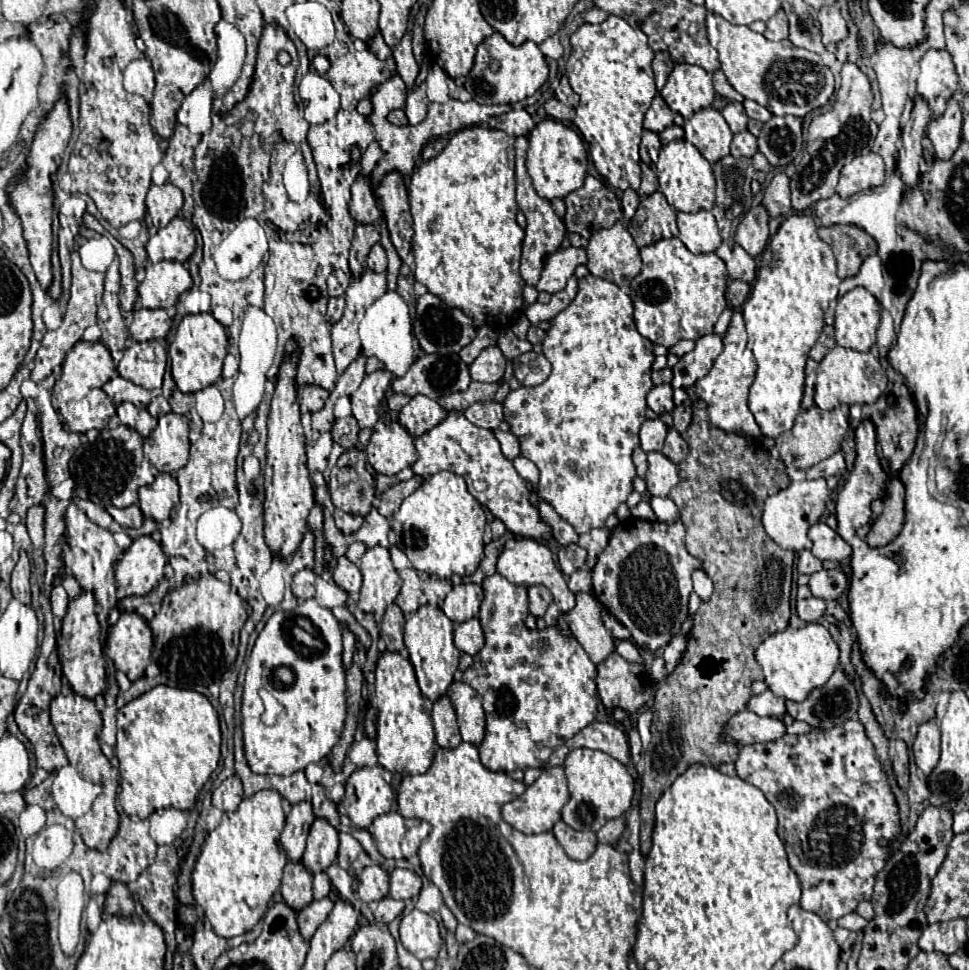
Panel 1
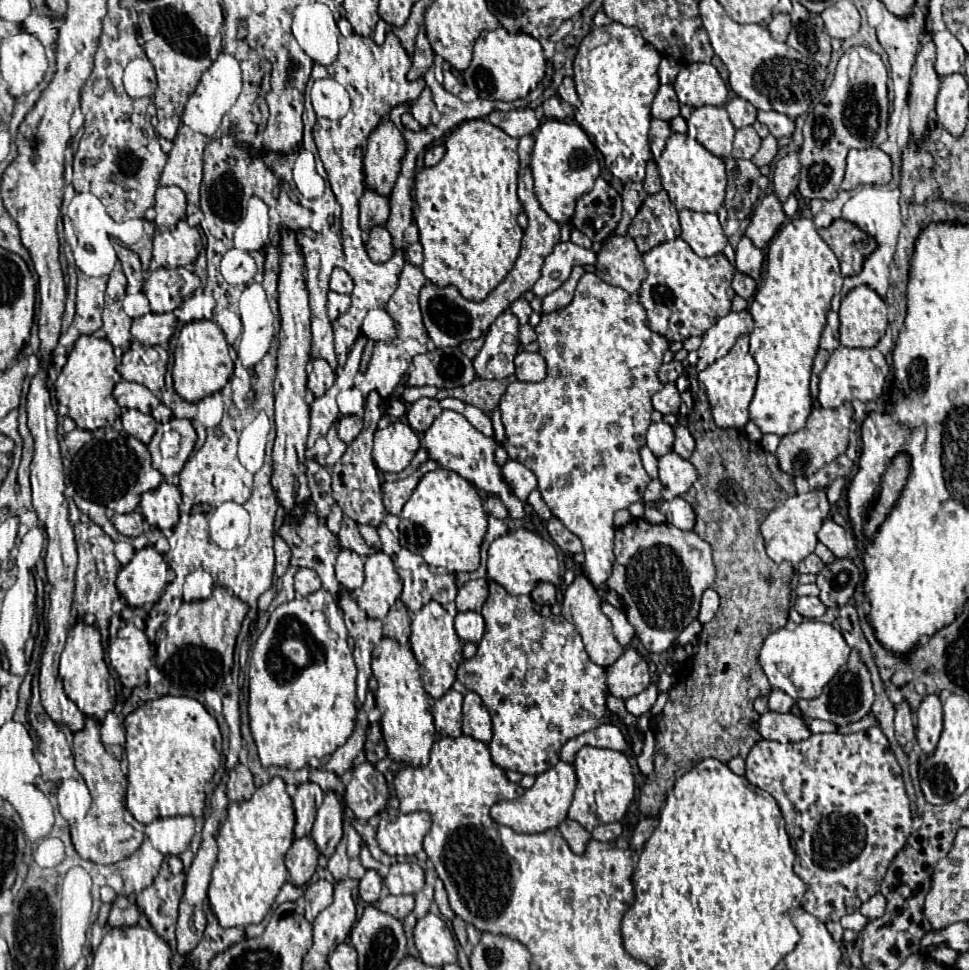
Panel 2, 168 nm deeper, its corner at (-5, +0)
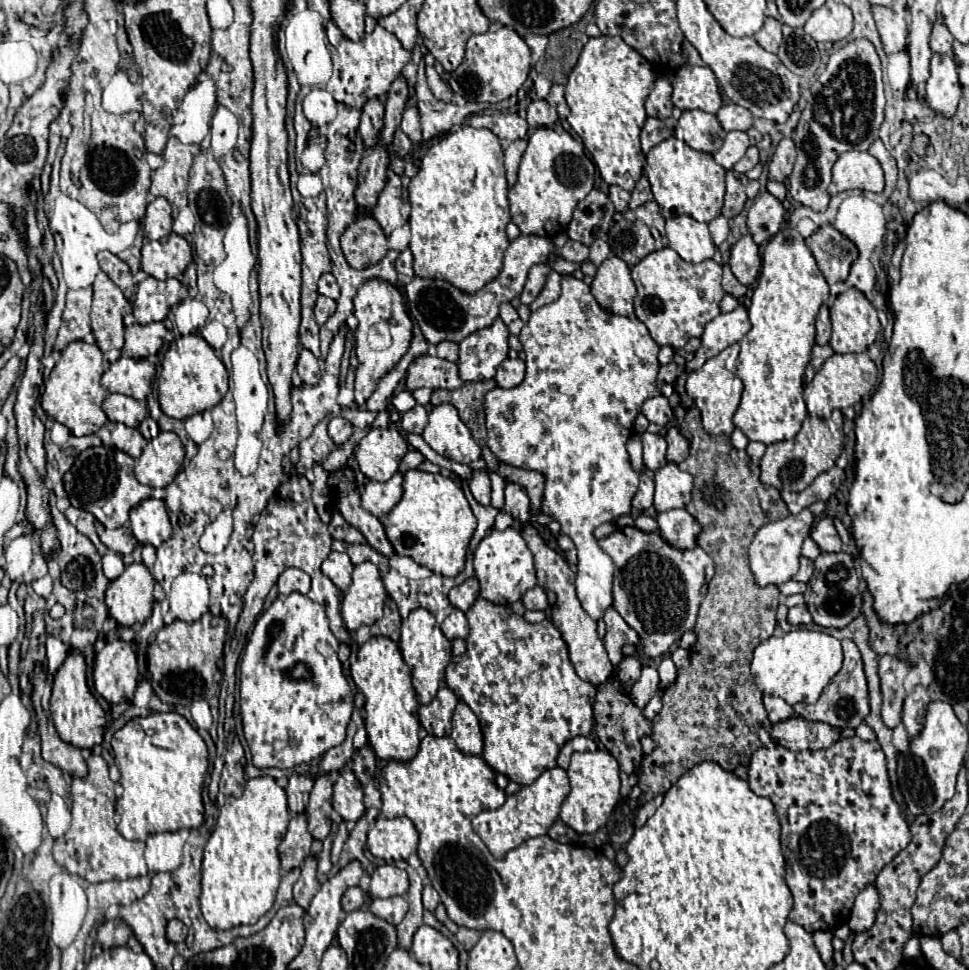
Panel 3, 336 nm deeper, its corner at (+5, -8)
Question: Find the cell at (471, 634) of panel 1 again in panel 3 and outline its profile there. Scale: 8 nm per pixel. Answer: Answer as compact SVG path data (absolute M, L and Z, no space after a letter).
M453 611L449 617L445 617L445 621L441 623L441 631L443 635L453 641L453 639L467 639L469 635L469 623L465 619L463 611Z

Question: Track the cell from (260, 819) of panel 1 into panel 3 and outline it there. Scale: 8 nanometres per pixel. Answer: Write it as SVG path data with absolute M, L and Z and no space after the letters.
M273 777L249 779L239 799L225 799L217 825L205 845L201 867L201 913L209 927L223 931L253 925L273 907L281 879L277 847L287 825L287 797Z

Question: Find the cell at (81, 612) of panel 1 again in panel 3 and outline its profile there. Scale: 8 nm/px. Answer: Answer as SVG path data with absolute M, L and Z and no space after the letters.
M69 651L65 661L55 673L53 679L53 695L51 695L51 715L55 721L55 729L61 739L73 743L81 749L91 749L99 745L103 739L103 725L105 725L105 711L97 703L95 695L87 685L87 665L85 657L79 651Z

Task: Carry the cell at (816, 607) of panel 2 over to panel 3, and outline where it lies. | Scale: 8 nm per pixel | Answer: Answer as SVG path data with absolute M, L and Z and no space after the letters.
M797 605L797 607L789 609L787 621L791 625L809 625L811 623L811 613L809 613L809 609L805 605Z

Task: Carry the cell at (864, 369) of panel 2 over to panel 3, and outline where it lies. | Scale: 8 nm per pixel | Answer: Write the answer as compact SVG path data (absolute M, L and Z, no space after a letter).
M847 353L847 355L831 355L823 367L817 371L813 381L805 387L803 397L807 403L809 415L829 417L833 409L847 409L863 401L877 383L877 367L867 357L867 353Z

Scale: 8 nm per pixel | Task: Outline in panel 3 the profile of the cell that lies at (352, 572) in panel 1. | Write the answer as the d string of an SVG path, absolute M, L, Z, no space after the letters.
M331 551L331 555L323 561L321 565L323 575L327 575L341 591L347 591L351 585L351 573L353 573L353 563L349 561L349 555Z

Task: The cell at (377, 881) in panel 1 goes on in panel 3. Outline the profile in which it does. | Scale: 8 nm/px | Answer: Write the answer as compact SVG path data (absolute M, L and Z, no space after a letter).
M351 887L345 891L343 899L341 899L341 905L343 905L343 911L355 911L355 909L361 909L365 905L365 893L359 889L359 887Z

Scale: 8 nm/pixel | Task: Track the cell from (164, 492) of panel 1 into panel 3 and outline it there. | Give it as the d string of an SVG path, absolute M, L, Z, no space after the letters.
M145 499L135 505L129 513L131 531L141 545L159 547L163 541L171 537L171 523L165 501L161 499Z

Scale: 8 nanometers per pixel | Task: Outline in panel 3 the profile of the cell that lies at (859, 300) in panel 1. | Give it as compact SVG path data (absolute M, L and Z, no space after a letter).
M853 287L835 299L830 307L830 317L833 335L829 345L835 353L867 351L881 331L875 307L861 291Z

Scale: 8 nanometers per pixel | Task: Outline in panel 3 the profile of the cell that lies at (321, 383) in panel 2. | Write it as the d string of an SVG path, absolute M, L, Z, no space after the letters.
M301 349L299 361L297 361L297 373L305 385L317 385L319 383L319 379L321 379L319 361L315 359L315 355L311 351Z

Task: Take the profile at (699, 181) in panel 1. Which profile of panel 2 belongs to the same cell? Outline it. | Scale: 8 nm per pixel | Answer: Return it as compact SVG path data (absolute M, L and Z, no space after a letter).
M673 133L657 159L657 169L661 175L663 189L669 193L671 203L681 209L691 211L709 211L717 213L725 199L725 187L727 187L727 175L725 175L725 163L721 157L709 153L699 141L691 139L683 133Z

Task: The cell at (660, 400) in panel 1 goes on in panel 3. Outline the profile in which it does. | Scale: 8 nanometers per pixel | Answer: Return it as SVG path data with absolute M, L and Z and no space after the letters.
M657 395L657 397L651 397L643 403L643 415L651 421L651 423L657 423L657 425L667 425L671 419L673 419L673 411L667 403L667 399L663 395Z

